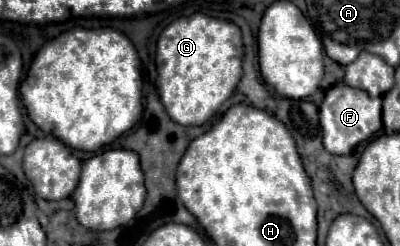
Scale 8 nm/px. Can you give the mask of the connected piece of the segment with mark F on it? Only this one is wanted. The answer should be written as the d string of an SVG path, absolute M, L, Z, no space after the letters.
M334 85L326 91L326 97L320 105L320 125L326 151L334 155L350 155L358 143L370 139L376 131L382 129L382 99L372 99L368 93L362 93L362 89Z

